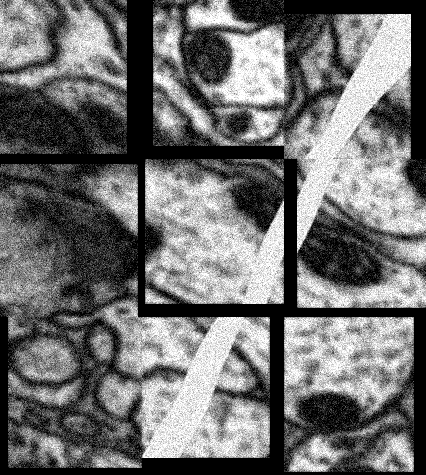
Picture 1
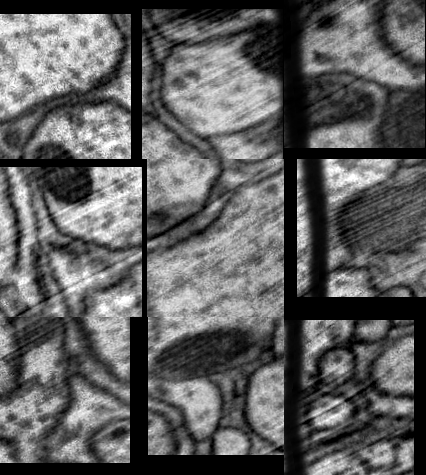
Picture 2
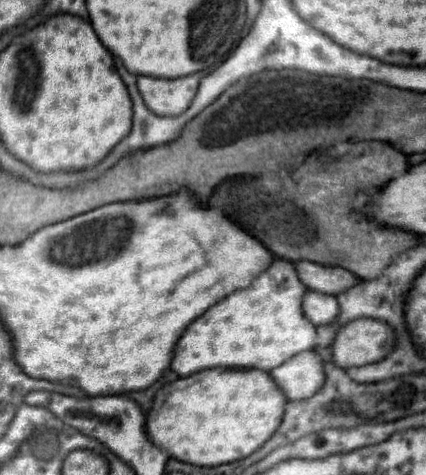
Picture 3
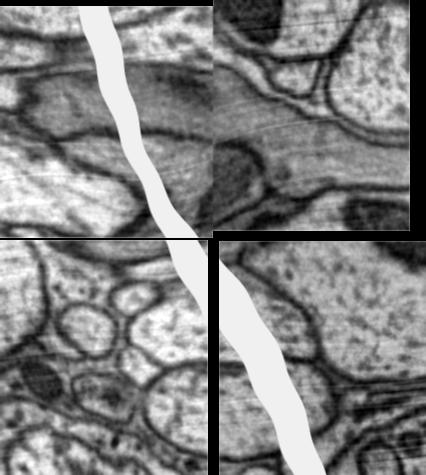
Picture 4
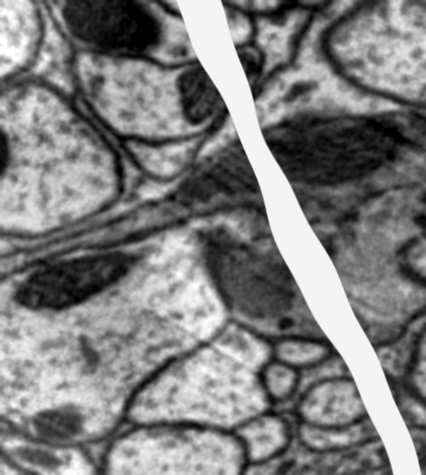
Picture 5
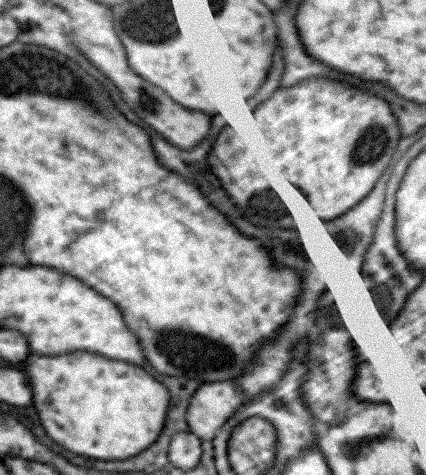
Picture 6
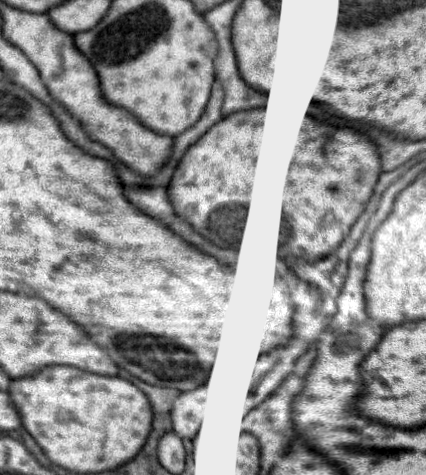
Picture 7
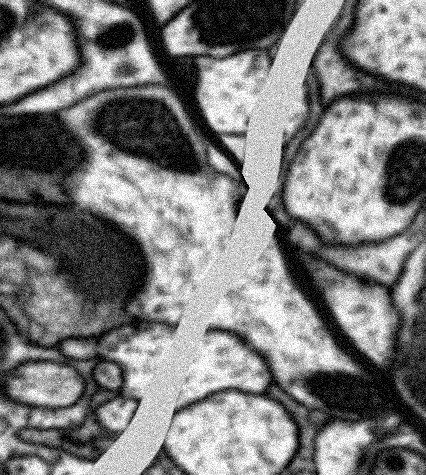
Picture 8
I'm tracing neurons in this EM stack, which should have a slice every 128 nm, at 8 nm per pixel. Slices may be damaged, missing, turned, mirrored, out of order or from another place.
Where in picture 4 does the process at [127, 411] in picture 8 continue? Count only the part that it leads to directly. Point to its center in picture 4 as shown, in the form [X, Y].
[139, 368]

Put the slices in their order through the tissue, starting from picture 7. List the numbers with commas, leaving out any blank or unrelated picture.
7, 6, 2, 8, 1, 5, 3, 4

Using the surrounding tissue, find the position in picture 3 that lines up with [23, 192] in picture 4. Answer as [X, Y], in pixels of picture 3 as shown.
[419, 207]

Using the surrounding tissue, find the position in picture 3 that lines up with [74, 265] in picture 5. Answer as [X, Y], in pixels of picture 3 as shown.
[123, 213]

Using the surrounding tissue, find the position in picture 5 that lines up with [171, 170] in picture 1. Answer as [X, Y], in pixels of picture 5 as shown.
[247, 198]

